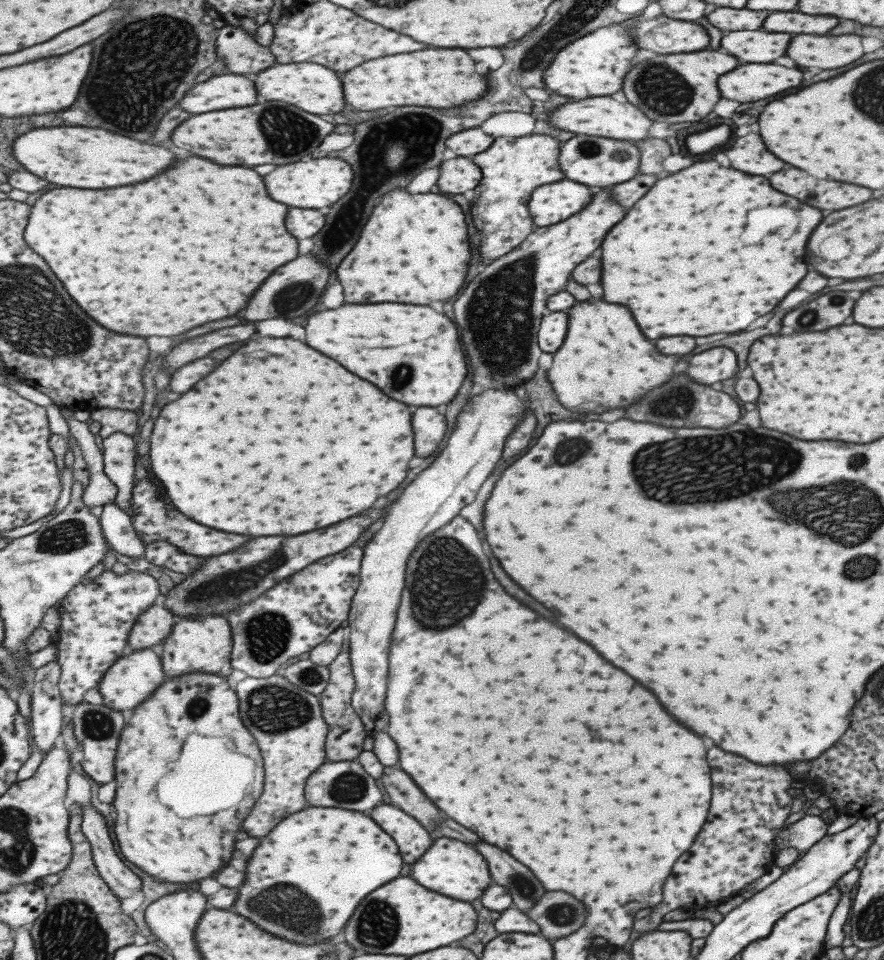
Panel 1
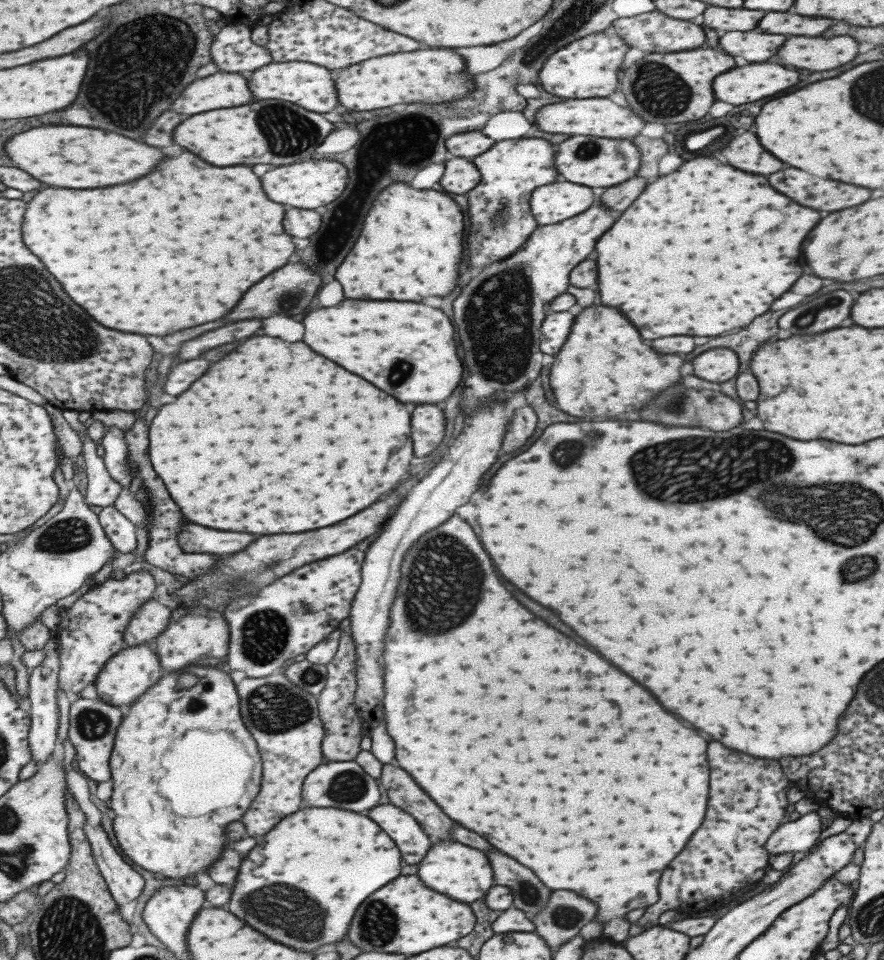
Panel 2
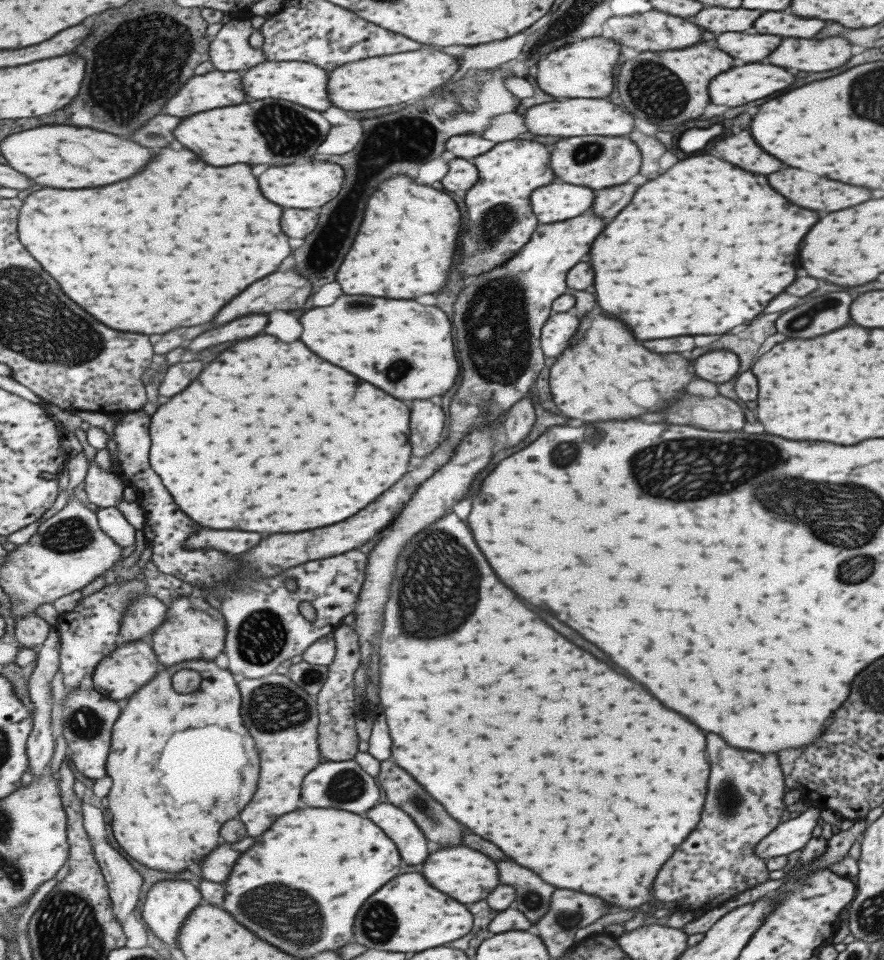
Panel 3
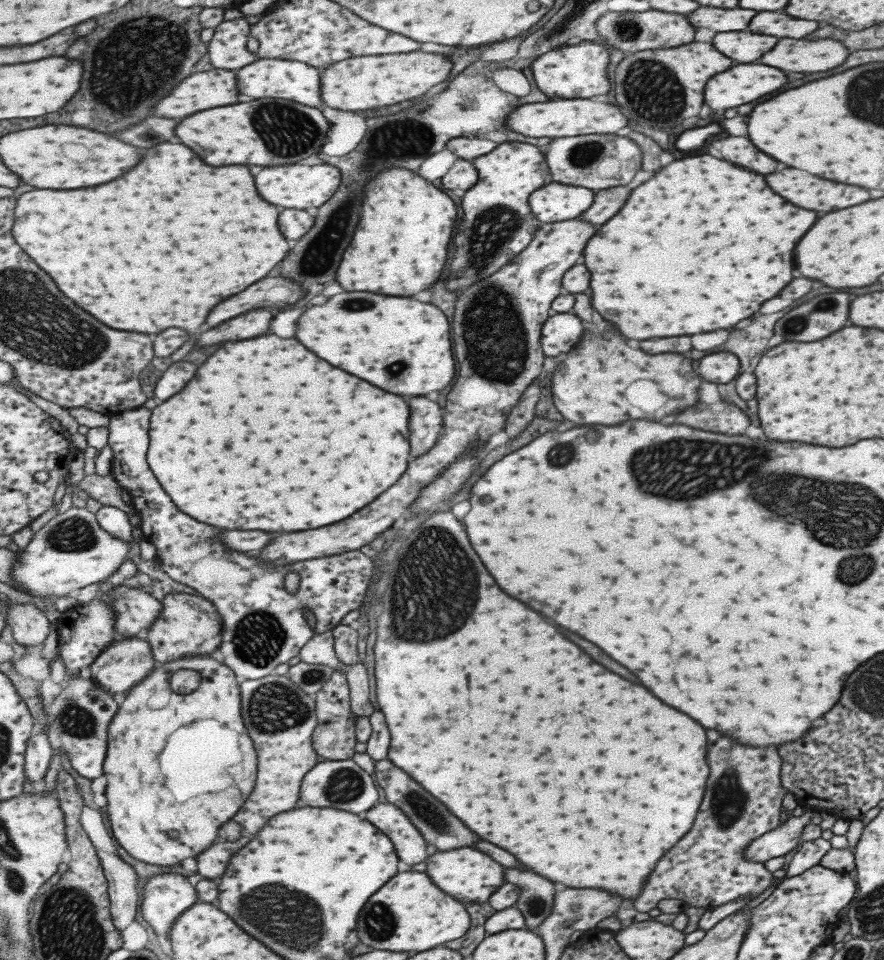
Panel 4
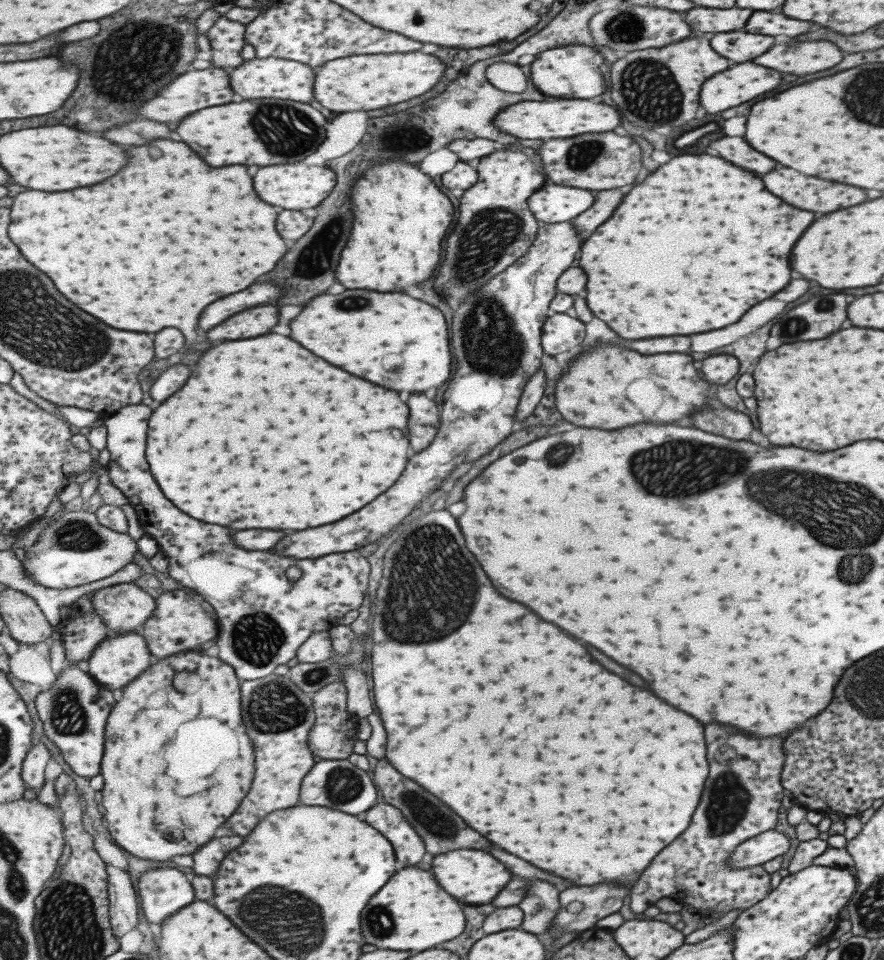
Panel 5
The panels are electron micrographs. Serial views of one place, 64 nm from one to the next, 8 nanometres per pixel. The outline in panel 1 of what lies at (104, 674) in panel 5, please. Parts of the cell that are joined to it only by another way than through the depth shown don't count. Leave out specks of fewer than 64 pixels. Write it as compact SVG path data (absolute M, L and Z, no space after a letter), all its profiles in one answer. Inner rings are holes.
M133 650L131 654L125 652L125 656L105 674L105 680L101 682L101 696L103 696L103 704L117 710L117 712L125 712L125 710L137 710L141 708L159 688L163 688L163 684L167 684L167 680L171 680L165 672L165 664L163 664L163 656L159 656L157 652L149 650Z

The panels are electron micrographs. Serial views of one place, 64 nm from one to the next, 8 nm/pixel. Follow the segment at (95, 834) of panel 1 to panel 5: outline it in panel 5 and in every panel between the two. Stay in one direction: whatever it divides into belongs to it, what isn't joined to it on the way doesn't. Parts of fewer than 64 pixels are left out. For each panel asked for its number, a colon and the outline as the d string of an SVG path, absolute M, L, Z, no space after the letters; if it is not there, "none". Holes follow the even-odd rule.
2: M87 822L85 832L93 844L97 866L101 868L105 880L109 882L109 888L111 888L113 896L117 898L117 902L121 906L135 902L143 894L147 880L123 860L123 856L117 852L117 848L113 846L109 834L105 832L105 828L101 824L93 828Z
3: M95 840L95 854L109 882L109 890L113 896L113 906L117 918L125 924L125 920L133 914L133 908L139 904L141 888L145 884L143 876L125 860L121 852L117 852L107 840Z
4: M99 850L101 864L109 878L109 894L113 900L113 920L121 932L125 932L137 916L139 908L139 876L137 870L117 854Z
5: M107 864L109 868L109 894L111 894L111 922L113 922L113 930L117 932L119 940L129 934L137 924L139 924L139 896L131 878L131 870L123 870L123 868L115 868L111 864Z

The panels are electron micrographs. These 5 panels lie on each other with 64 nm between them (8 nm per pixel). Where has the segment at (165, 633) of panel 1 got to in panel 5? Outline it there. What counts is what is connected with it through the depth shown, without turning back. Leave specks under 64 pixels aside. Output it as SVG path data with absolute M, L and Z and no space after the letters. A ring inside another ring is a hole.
M119 584L103 588L93 598L95 608L105 616L109 628L121 636L147 626L159 610L159 602L137 584Z

